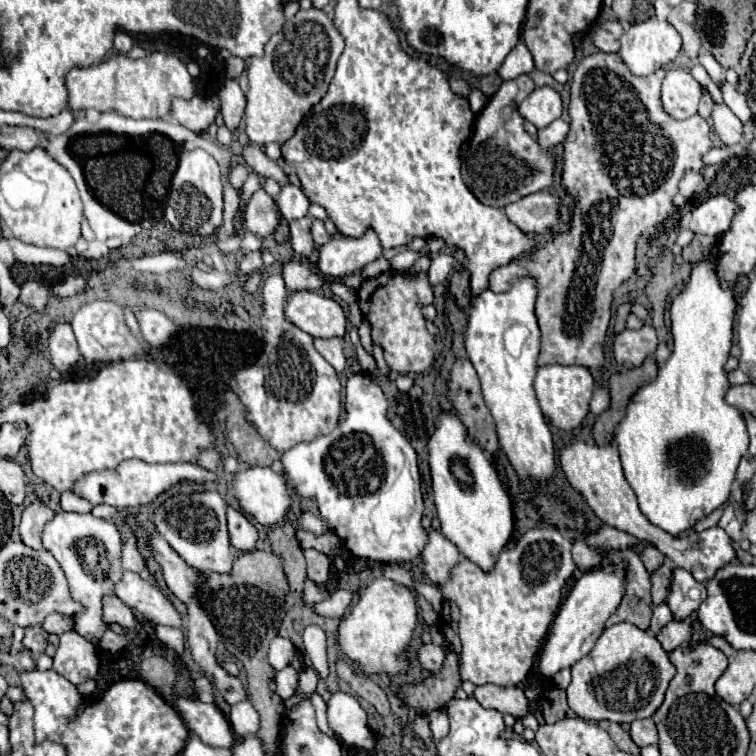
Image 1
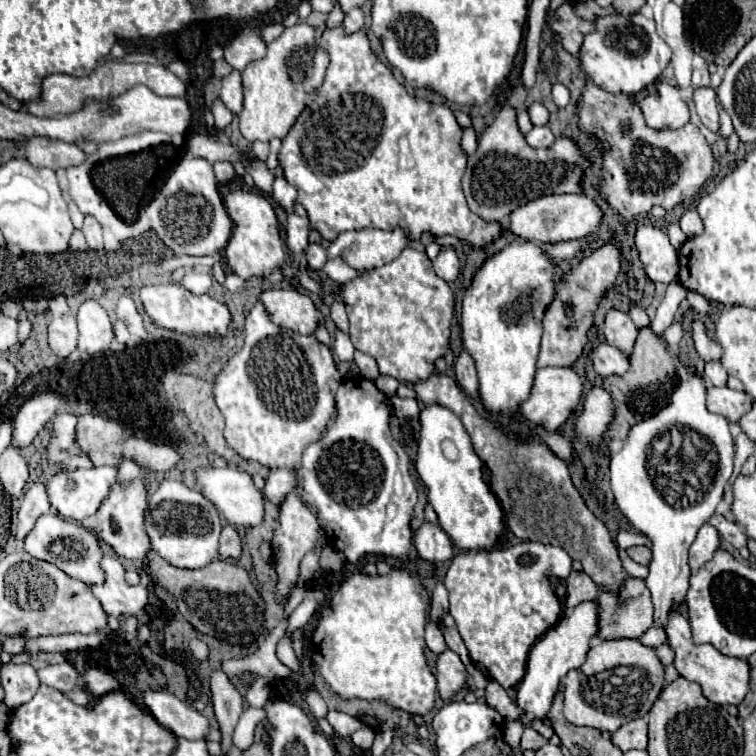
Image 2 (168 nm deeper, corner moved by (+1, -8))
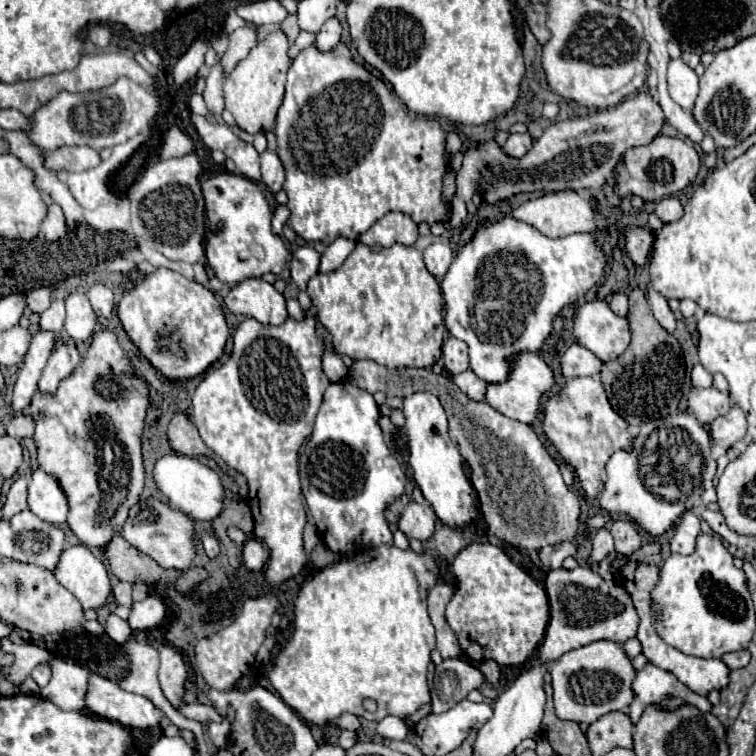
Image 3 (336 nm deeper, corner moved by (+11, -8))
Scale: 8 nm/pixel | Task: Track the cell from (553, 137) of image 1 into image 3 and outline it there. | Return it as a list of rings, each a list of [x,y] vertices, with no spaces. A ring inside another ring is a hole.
[[[524,132],[524,134],[510,134],[508,142],[506,142],[502,148],[504,148],[504,152],[506,152],[508,156],[522,158],[522,156],[532,148],[532,144],[534,144],[534,142],[532,142],[530,134]]]

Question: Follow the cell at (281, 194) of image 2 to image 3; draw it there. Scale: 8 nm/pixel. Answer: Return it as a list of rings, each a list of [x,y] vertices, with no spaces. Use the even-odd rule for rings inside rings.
[[[264,152],[260,156],[260,162],[262,162],[262,182],[274,192],[278,194],[282,190],[282,184],[284,184],[284,166],[278,158],[276,152]]]

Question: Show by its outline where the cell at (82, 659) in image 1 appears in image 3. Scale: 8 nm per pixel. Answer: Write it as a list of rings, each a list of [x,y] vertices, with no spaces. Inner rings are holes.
[[[36,666],[36,668],[32,670],[32,678],[34,678],[34,682],[36,682],[38,686],[46,686],[48,680],[50,680],[50,668],[48,668],[48,666]]]

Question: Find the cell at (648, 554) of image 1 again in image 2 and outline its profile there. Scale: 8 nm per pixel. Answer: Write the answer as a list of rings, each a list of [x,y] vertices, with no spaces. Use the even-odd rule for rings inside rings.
[[[632,546],[632,548],[628,548],[626,550],[626,554],[632,558],[632,560],[636,560],[638,564],[648,564],[650,562],[650,558],[652,558],[652,552],[650,552],[650,548],[646,548],[646,546]]]

